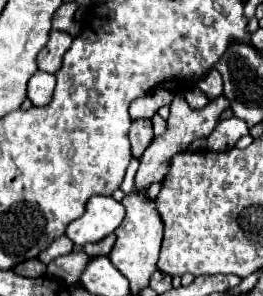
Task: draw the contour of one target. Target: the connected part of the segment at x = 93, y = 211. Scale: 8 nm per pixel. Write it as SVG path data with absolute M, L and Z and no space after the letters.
M91 196L81 218L67 226L67 236L77 246L99 242L113 234L125 218L125 208L113 196Z

